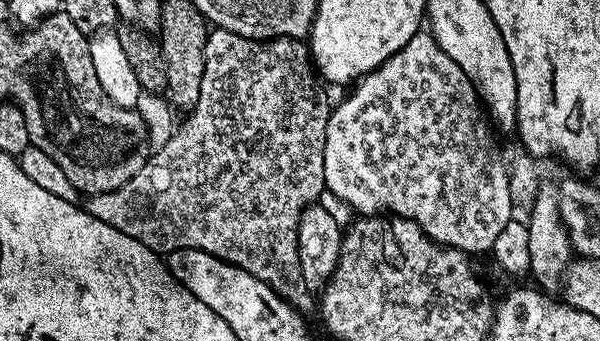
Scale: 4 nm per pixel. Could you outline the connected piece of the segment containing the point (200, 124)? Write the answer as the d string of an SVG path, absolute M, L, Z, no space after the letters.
M212 30L205 41L205 73L201 77L201 95L197 97L195 107L186 112L187 120L174 128L169 141L160 148L148 154L145 165L125 181L117 189L109 193L97 193L86 196L85 209L97 221L105 221L105 225L113 225L125 237L133 237L133 241L141 241L149 250L156 253L166 253L177 249L201 249L213 257L223 259L227 263L245 269L245 273L253 273L269 289L273 289L285 302L291 304L296 311L307 313L312 310L313 295L307 290L305 281L301 277L301 257L297 249L297 233L299 232L299 218L310 204L316 202L320 193L327 186L325 181L325 133L327 122L331 116L332 104L327 104L327 95L319 88L320 80L311 62L309 47L306 42L298 39L274 38L269 40L250 39L238 36L237 33L222 30Z

